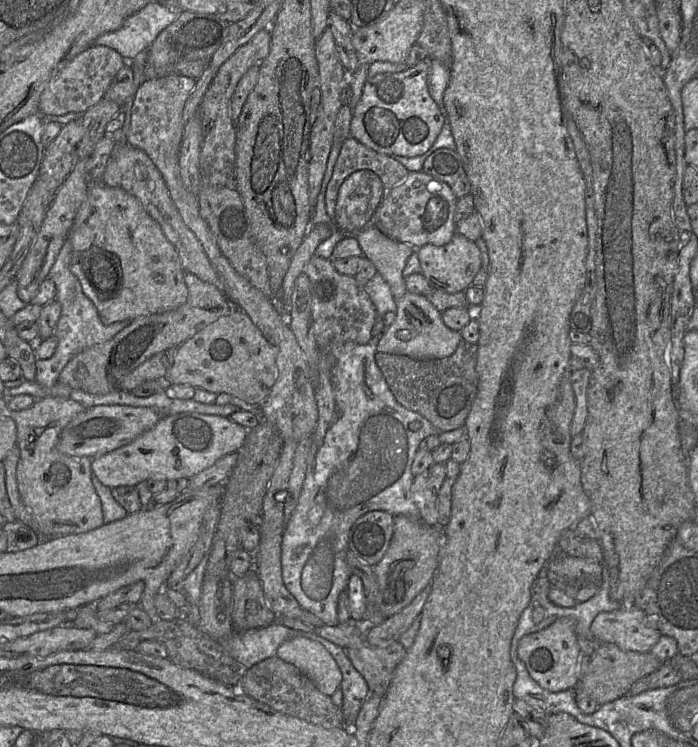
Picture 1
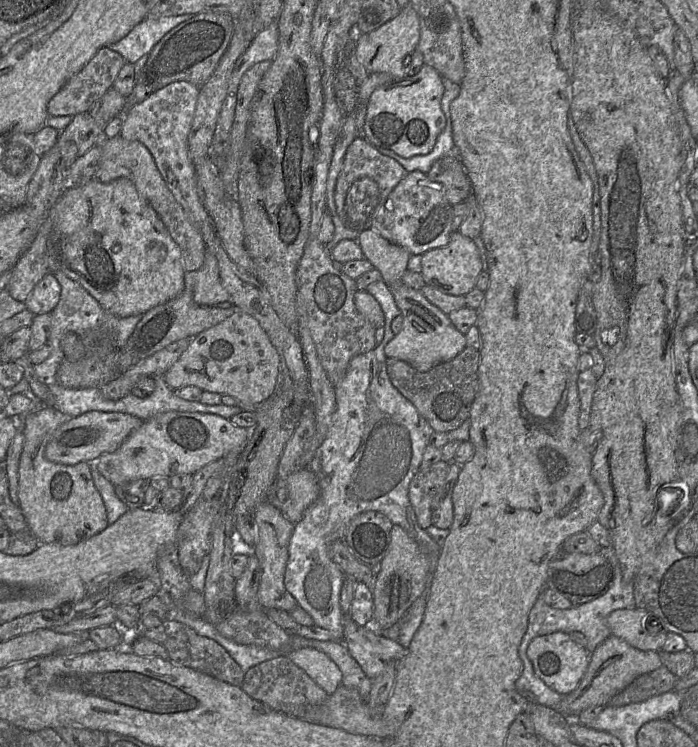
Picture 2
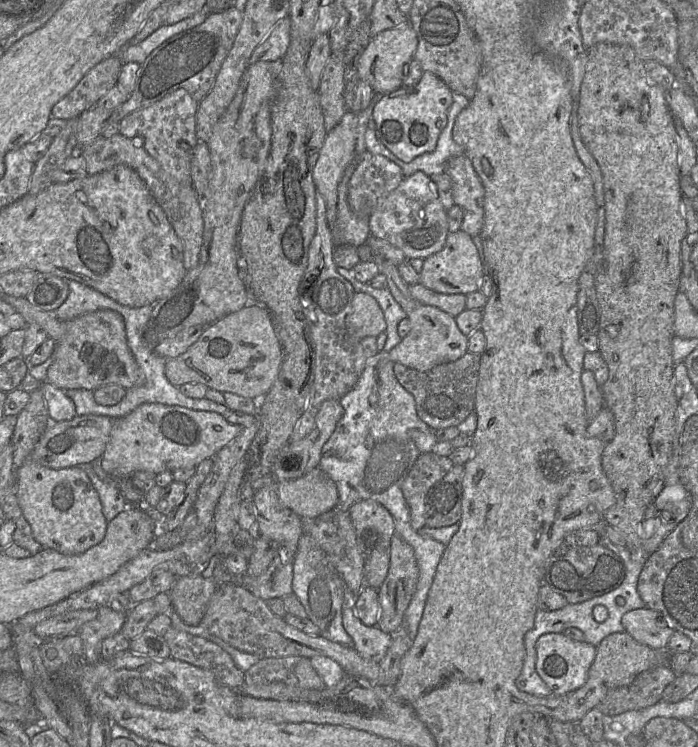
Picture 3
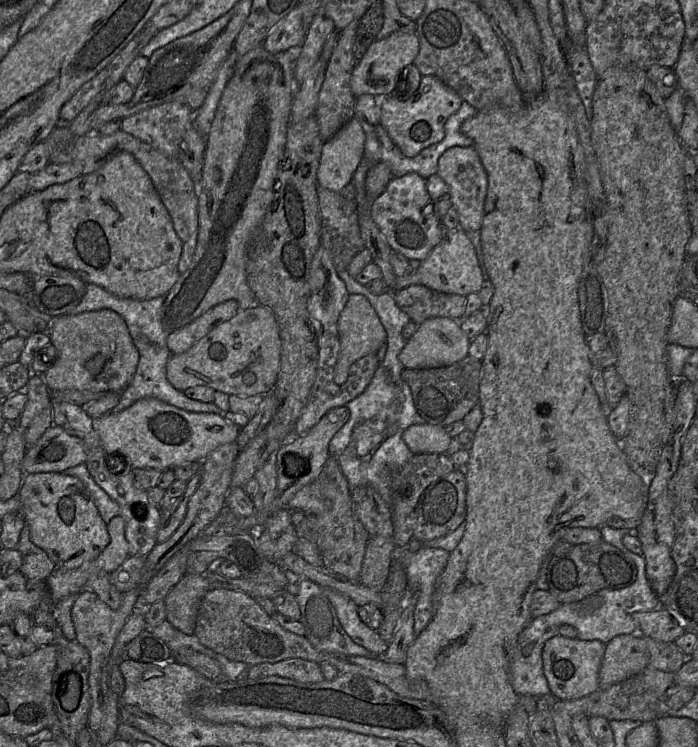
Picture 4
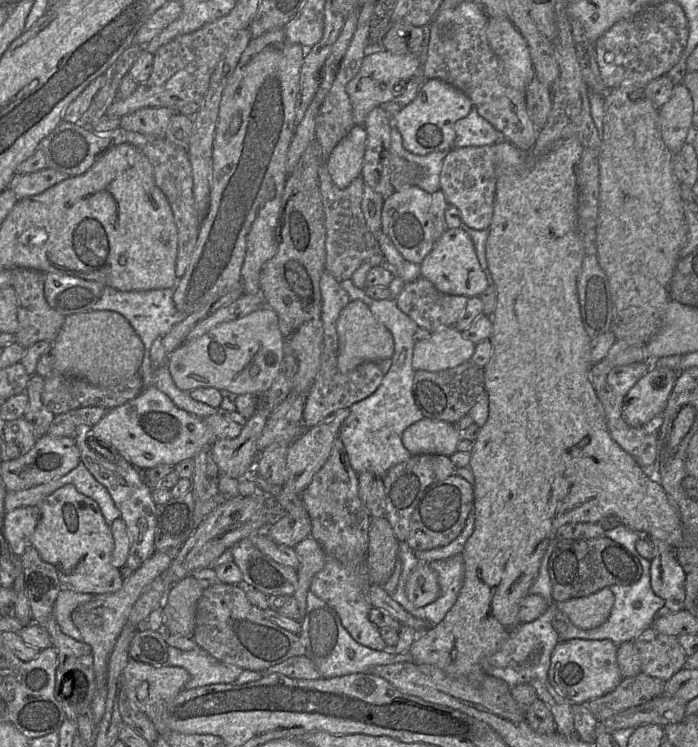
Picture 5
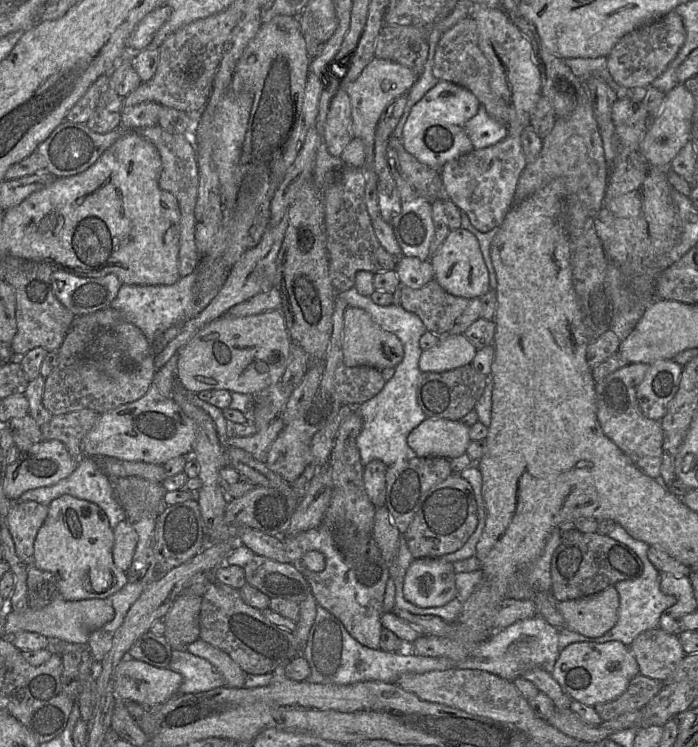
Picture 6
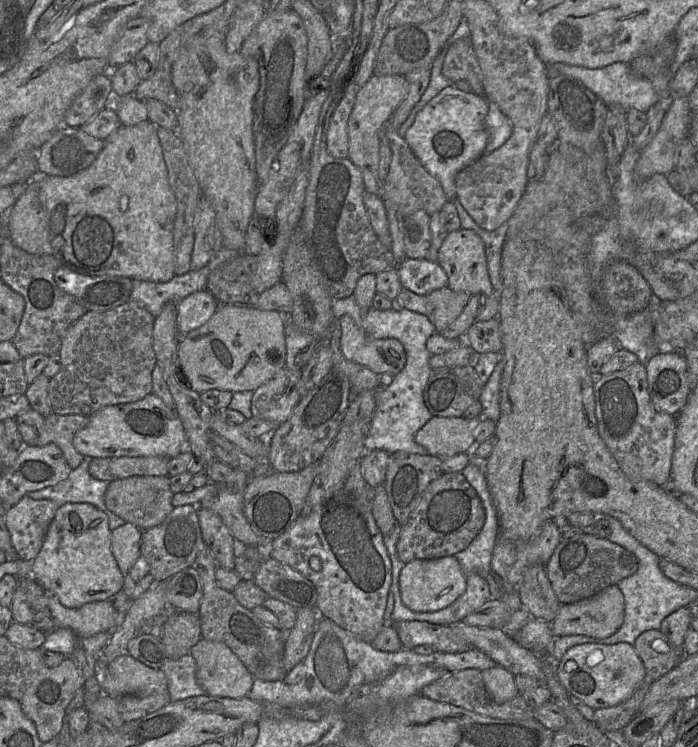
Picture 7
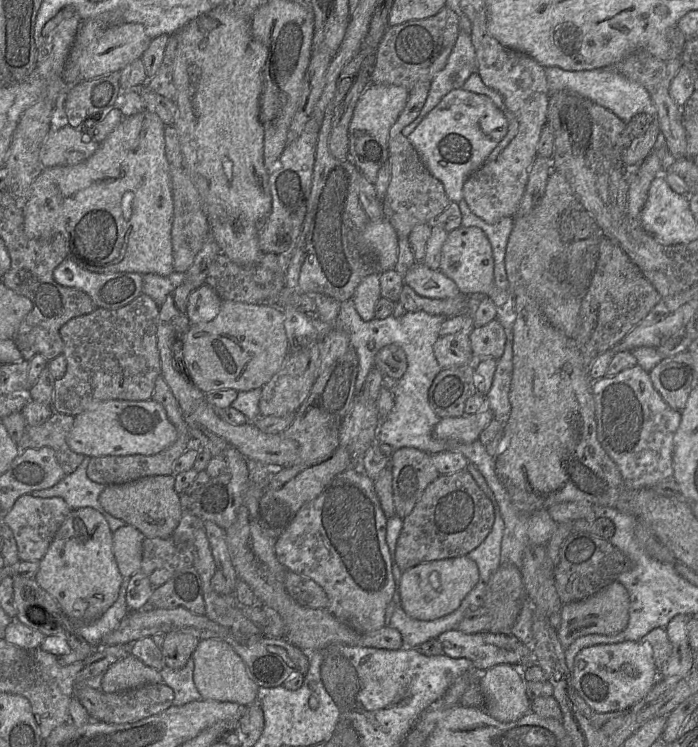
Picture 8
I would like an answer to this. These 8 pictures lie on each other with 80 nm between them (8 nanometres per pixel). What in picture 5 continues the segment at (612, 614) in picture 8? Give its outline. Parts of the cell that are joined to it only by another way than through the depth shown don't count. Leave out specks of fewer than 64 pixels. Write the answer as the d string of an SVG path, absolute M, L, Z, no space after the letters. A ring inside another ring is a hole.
M609 587L586 597L558 602L558 611L565 614L571 623L584 630L601 626L609 618L615 596Z

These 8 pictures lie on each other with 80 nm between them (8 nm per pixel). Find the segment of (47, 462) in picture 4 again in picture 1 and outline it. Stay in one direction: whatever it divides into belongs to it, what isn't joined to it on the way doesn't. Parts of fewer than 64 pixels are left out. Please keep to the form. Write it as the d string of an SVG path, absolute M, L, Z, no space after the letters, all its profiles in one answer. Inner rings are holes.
M99 405L78 414L61 432L57 449L62 454L72 457L91 457L118 449L149 430L162 417L148 407L127 405Z

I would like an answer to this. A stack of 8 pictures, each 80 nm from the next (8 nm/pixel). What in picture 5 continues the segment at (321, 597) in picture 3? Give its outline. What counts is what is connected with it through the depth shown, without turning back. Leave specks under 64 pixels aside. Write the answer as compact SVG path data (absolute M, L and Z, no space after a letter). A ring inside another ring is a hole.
M311 591L307 594L307 607L299 636L306 649L305 656L314 663L323 679L368 673L374 666L411 661L409 654L396 654L392 650L378 651L356 642L343 627L336 611Z

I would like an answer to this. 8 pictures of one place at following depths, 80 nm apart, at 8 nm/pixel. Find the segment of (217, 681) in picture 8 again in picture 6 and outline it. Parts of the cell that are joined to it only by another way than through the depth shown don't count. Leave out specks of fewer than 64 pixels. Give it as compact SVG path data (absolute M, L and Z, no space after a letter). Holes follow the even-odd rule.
M201 639L190 643L183 651L210 662L225 679L225 686L232 688L244 687L247 673L225 651Z

